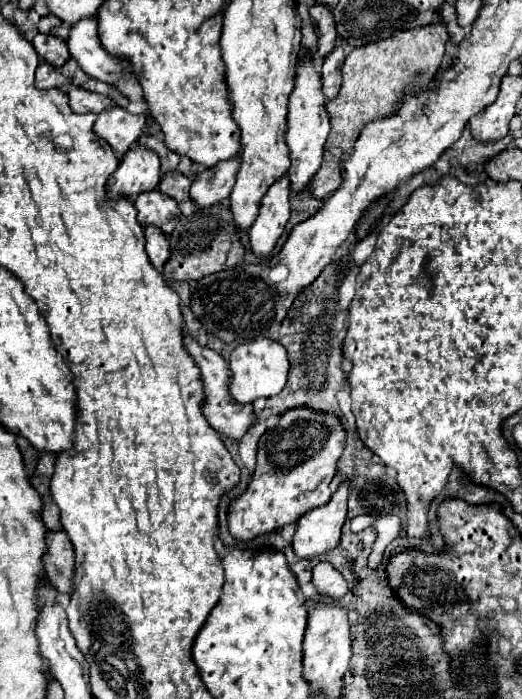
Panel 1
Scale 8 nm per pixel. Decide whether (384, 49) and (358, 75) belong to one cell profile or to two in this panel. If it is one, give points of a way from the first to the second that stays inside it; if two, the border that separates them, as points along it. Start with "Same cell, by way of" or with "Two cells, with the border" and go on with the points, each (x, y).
Same cell, by way of (375, 64)

